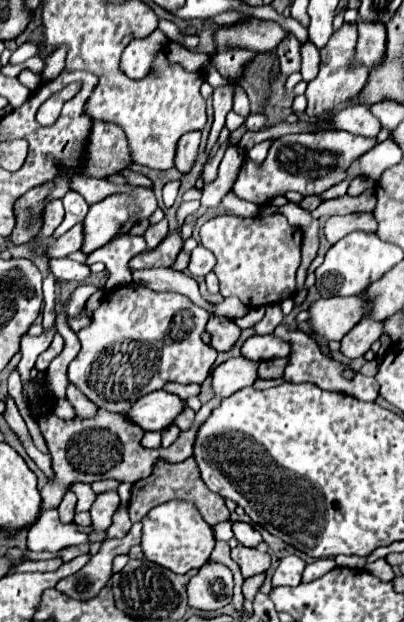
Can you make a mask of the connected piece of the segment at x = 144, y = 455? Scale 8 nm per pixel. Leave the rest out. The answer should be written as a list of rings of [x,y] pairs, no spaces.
[[[213,398],[210,402],[204,404],[198,412],[190,429],[182,431],[176,441],[168,448],[158,448],[158,450],[148,450],[142,448],[142,428],[136,424],[130,424],[126,416],[122,414],[112,414],[106,410],[98,410],[96,418],[90,420],[60,420],[54,414],[38,418],[40,430],[48,442],[48,450],[52,456],[52,468],[56,472],[56,480],[50,480],[40,496],[42,496],[42,512],[46,508],[56,508],[66,494],[68,486],[74,482],[86,482],[92,484],[94,480],[108,480],[116,478],[120,482],[138,482],[146,478],[152,472],[152,466],[158,458],[168,460],[168,462],[179,463],[192,456],[194,441],[199,427],[208,419],[211,412],[220,404],[220,400]]]

